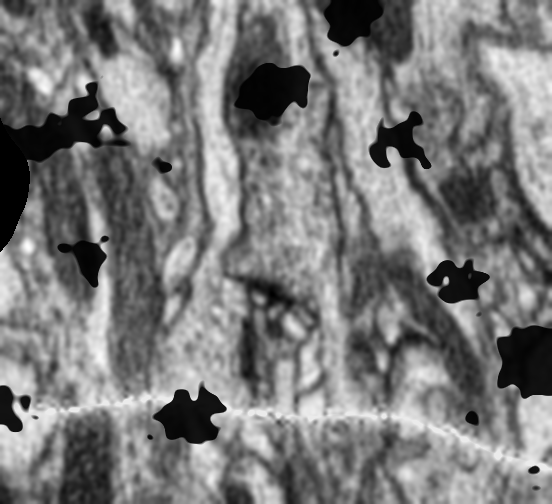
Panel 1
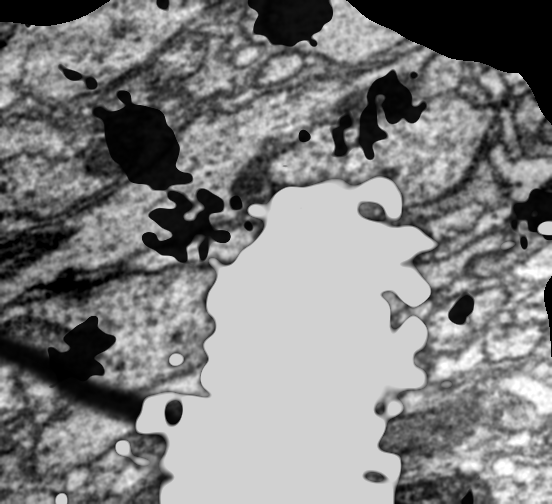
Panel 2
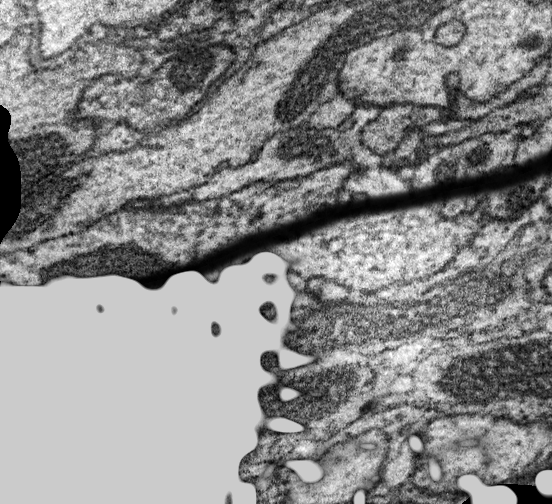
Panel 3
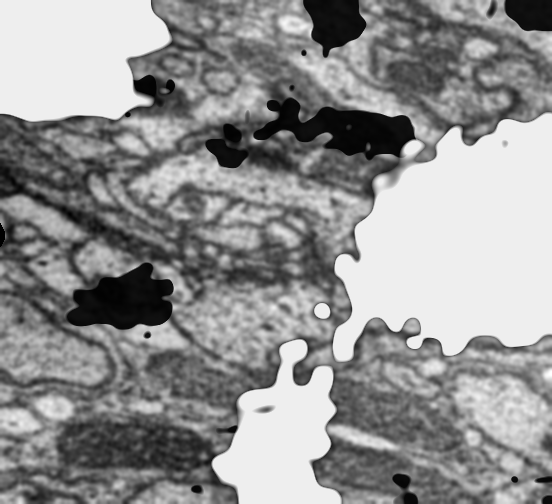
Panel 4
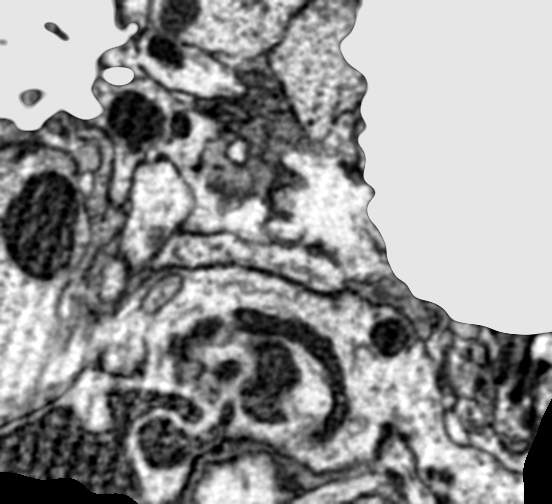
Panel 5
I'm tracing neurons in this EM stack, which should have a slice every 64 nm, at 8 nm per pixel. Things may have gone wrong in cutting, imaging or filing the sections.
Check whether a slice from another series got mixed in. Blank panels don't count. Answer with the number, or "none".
5

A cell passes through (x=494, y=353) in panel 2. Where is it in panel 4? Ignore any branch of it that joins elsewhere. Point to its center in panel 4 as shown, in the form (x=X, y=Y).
(x=53, y=267)

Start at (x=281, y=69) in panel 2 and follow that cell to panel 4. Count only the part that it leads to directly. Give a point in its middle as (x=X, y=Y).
(x=293, y=25)

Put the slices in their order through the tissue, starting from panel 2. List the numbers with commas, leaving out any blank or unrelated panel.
2, 3, 1, 4

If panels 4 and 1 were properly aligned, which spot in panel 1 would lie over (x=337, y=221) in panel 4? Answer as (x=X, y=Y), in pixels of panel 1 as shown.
(x=309, y=275)

